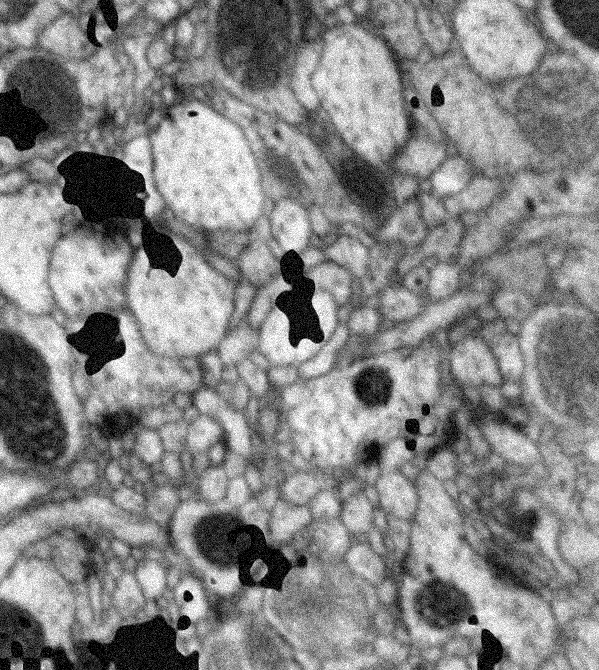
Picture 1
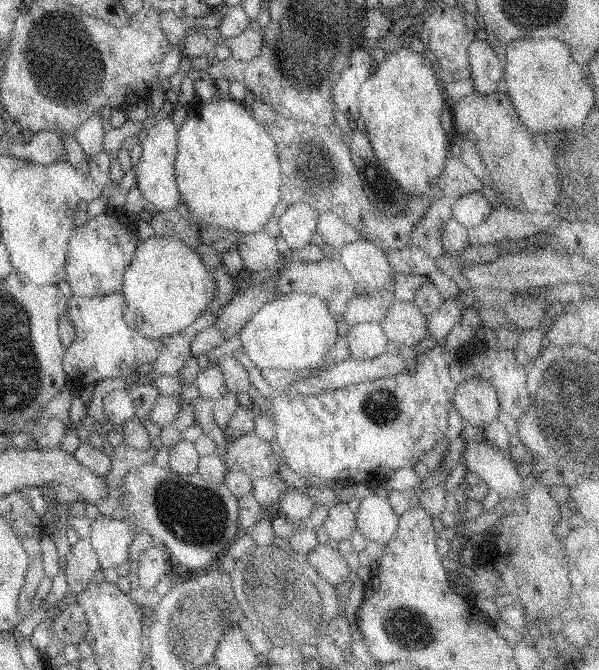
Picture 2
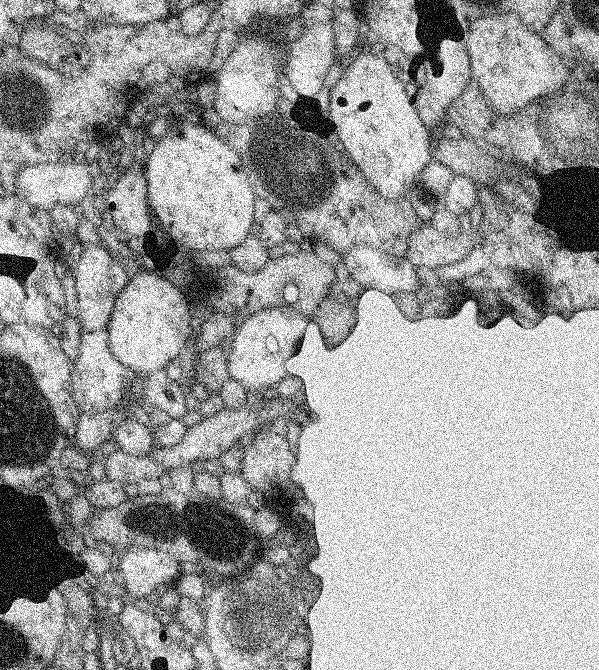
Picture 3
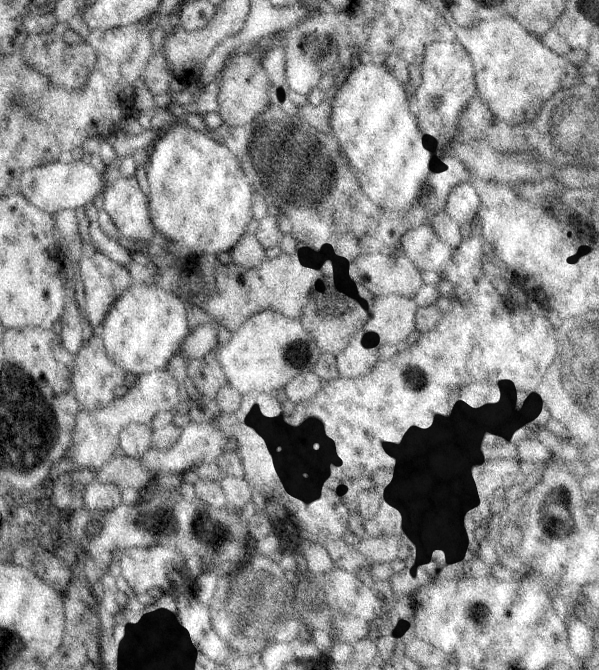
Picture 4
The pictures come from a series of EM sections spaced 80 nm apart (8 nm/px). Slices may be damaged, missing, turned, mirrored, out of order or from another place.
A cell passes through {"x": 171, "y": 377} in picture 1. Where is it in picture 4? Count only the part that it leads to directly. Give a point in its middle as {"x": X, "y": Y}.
{"x": 94, "y": 377}

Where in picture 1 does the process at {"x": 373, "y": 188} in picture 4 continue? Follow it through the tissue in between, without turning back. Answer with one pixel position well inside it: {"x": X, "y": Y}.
{"x": 359, "y": 88}

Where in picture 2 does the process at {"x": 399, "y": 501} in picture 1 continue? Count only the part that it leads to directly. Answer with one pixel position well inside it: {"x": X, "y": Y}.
{"x": 375, "y": 519}

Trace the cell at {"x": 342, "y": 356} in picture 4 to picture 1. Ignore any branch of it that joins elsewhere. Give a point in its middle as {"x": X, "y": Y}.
{"x": 364, "y": 322}

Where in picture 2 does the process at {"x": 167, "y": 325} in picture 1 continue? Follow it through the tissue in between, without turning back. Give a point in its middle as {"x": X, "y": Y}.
{"x": 166, "y": 286}

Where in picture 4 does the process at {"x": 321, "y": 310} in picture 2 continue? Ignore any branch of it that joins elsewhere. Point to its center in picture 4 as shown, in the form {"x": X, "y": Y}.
{"x": 269, "y": 349}

